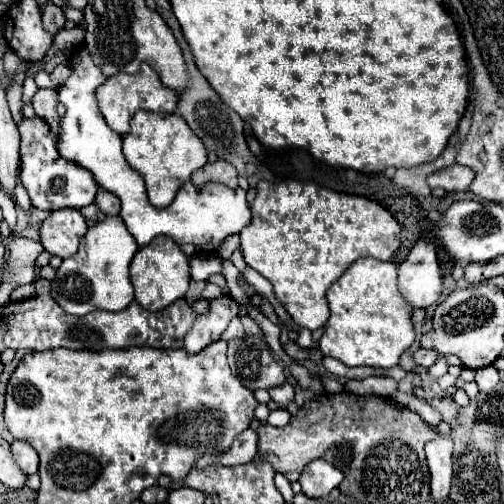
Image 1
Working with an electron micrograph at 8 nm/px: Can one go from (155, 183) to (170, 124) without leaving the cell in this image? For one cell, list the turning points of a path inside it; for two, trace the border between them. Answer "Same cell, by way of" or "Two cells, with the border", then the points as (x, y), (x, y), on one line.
Same cell, by way of (157, 153)

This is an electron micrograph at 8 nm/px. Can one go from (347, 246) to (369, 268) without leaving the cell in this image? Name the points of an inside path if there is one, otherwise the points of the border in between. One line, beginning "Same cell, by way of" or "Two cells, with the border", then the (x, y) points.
Two cells, with the border (324, 328), (324, 325), (330, 318), (326, 293), (332, 286), (332, 283), (335, 283), (356, 259), (370, 256), (383, 262), (392, 260)

